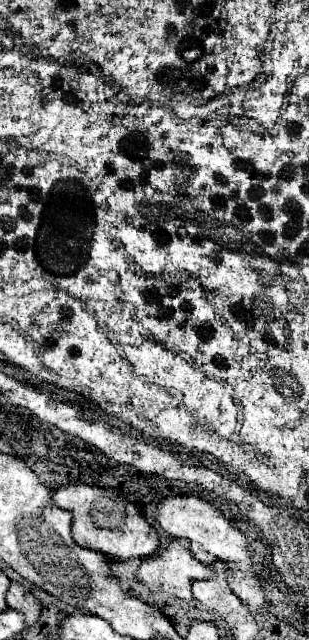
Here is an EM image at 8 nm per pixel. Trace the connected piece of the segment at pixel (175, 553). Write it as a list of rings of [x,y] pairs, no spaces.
[[[172,539],[168,547],[164,549],[158,549],[150,559],[150,561],[144,561],[138,571],[136,571],[136,579],[140,583],[144,583],[152,593],[168,593],[168,595],[174,595],[178,599],[186,599],[190,601],[192,599],[192,591],[190,591],[190,583],[194,579],[204,579],[204,577],[212,577],[212,571],[196,561],[188,549],[188,541],[182,541],[182,539]]]

